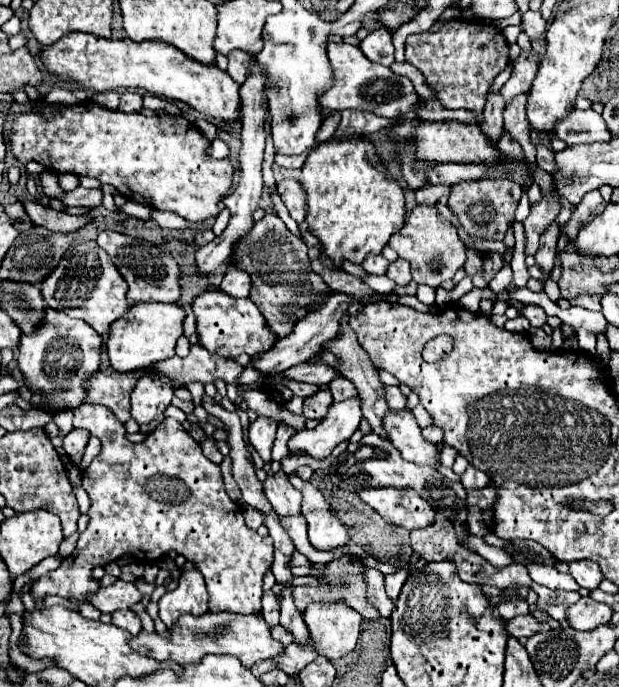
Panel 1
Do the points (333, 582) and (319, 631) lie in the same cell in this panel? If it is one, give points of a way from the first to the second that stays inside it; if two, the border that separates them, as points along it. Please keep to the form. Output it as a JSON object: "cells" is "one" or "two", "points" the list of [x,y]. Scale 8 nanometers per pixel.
{"cells":"two","points":[[303,612],[313,602],[343,601],[349,605],[349,608],[358,611],[365,622]]}

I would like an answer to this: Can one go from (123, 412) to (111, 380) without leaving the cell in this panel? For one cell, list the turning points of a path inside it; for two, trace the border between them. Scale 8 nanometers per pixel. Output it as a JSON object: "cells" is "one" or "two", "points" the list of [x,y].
{"cells":"one","points":[[116,408]]}

